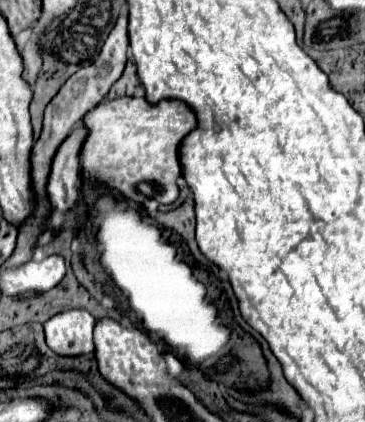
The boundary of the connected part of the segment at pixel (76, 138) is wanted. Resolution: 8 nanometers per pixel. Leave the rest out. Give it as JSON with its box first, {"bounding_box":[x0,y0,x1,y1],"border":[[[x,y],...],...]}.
{"bounding_box":[47,122,89,210],"border":[[[79,122],[75,130],[59,146],[53,158],[47,196],[49,204],[57,206],[59,210],[71,210],[75,206],[77,180],[79,180],[79,152],[87,134],[89,134],[87,126]]]}

